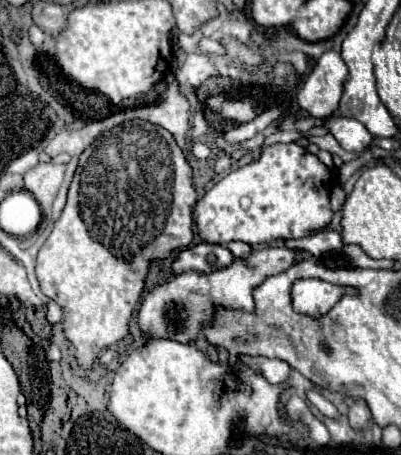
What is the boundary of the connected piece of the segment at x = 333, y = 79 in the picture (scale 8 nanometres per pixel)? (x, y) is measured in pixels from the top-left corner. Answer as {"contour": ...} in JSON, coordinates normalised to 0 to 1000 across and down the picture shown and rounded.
{"contour":[[[815,110],[741,202],[741,229],[781,259],[810,264],[840,246],[850,189],[860,185],[860,141],[845,114]]]}

